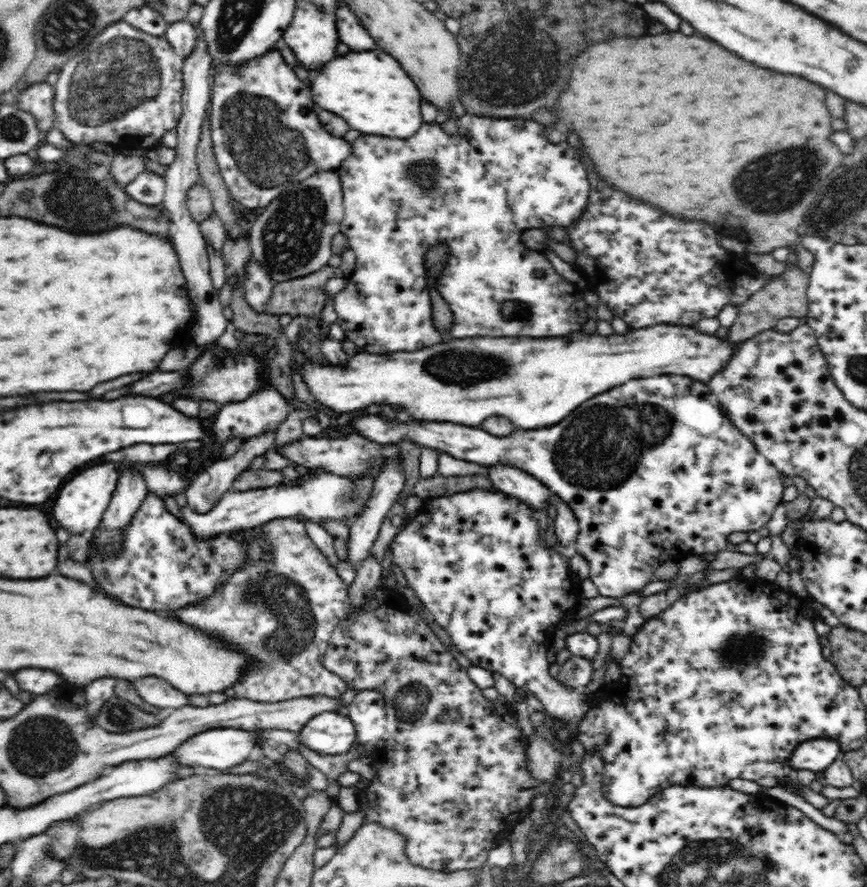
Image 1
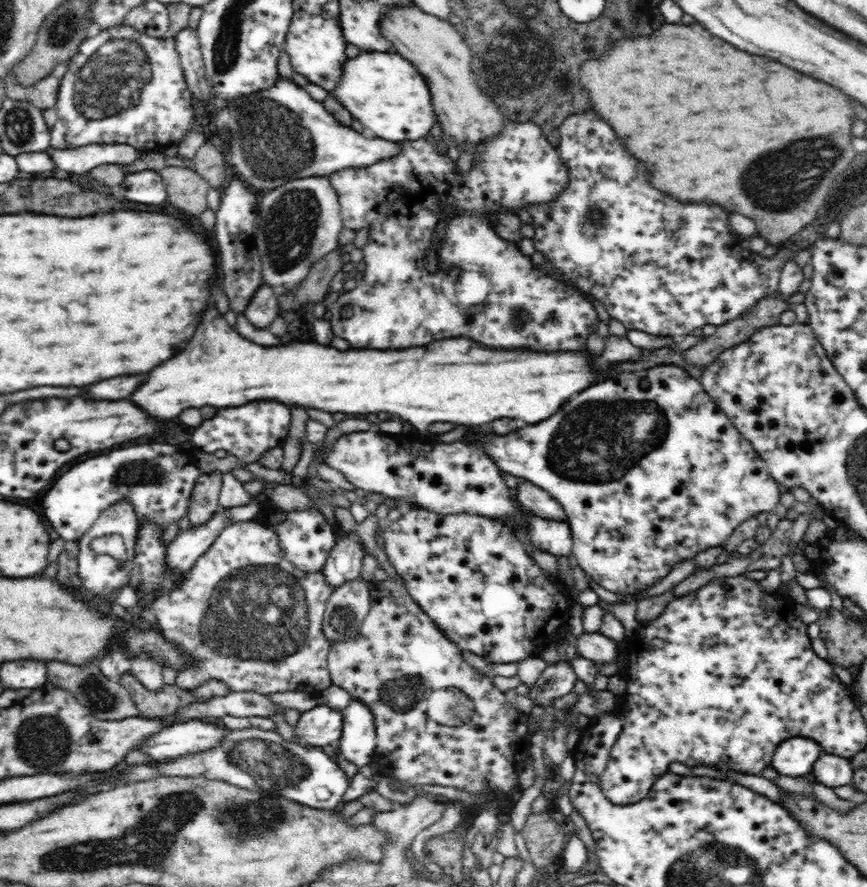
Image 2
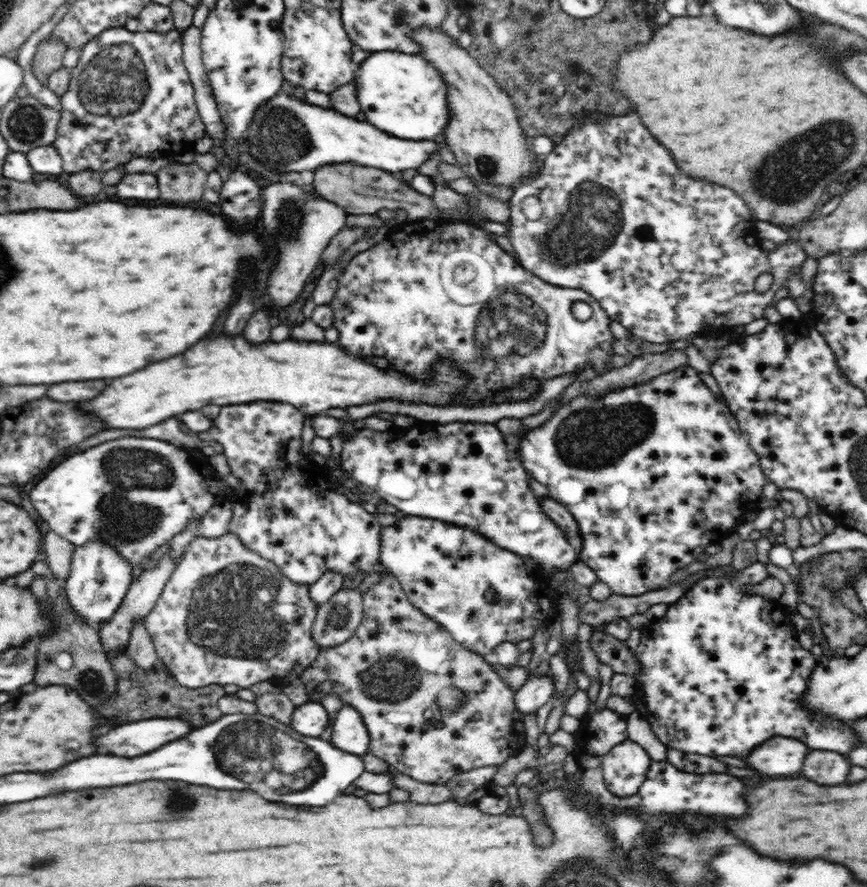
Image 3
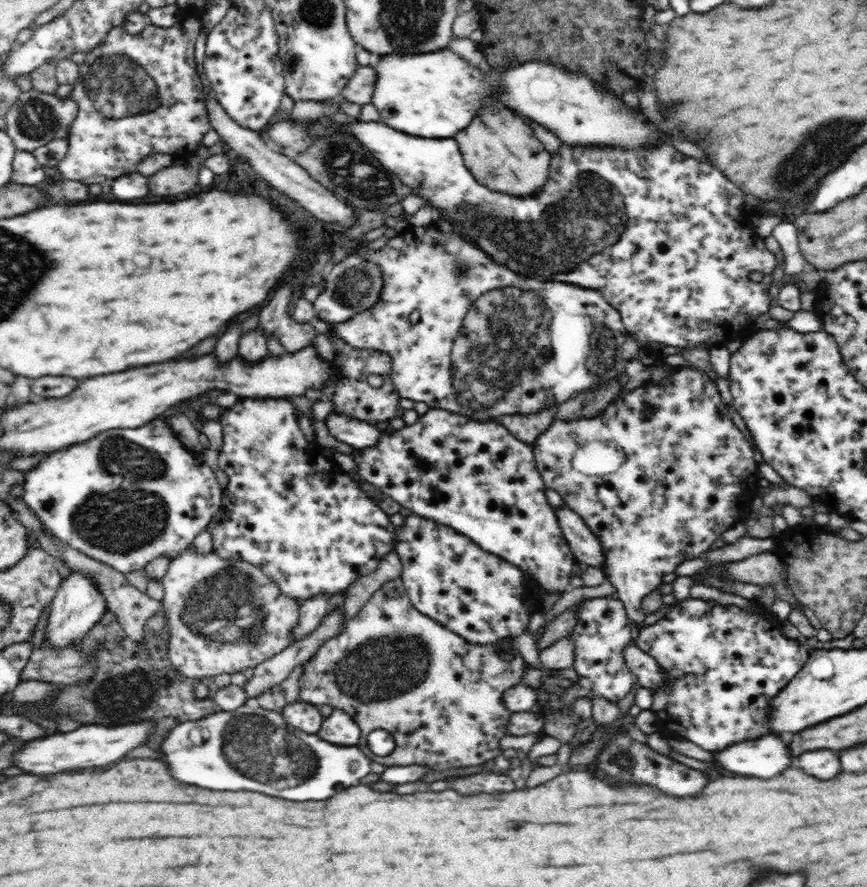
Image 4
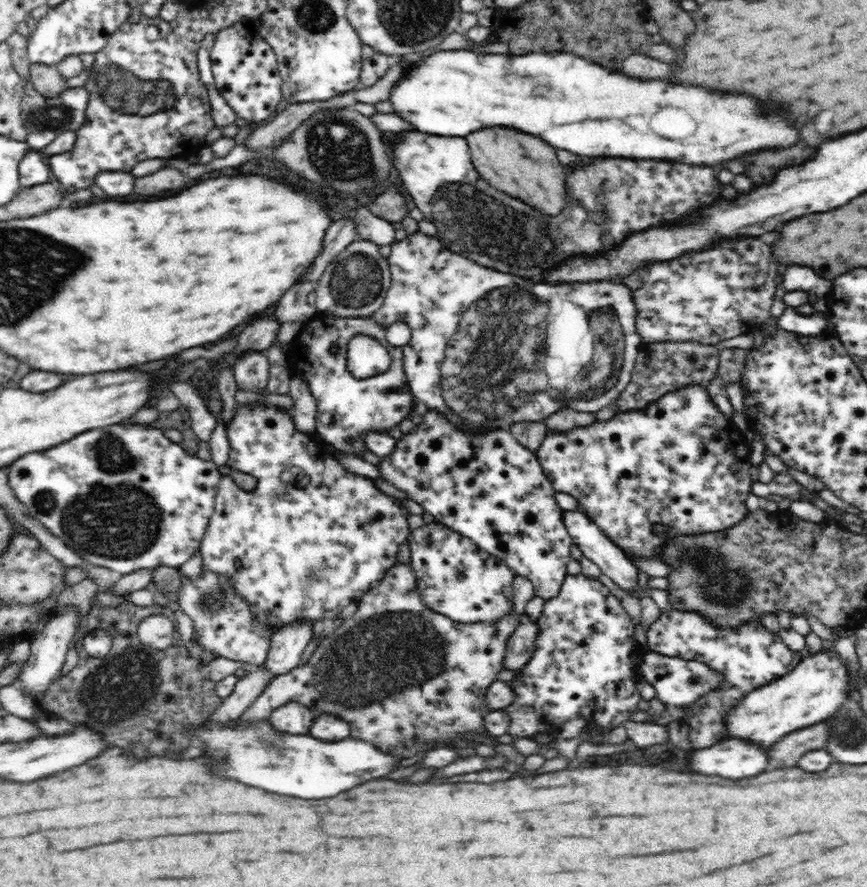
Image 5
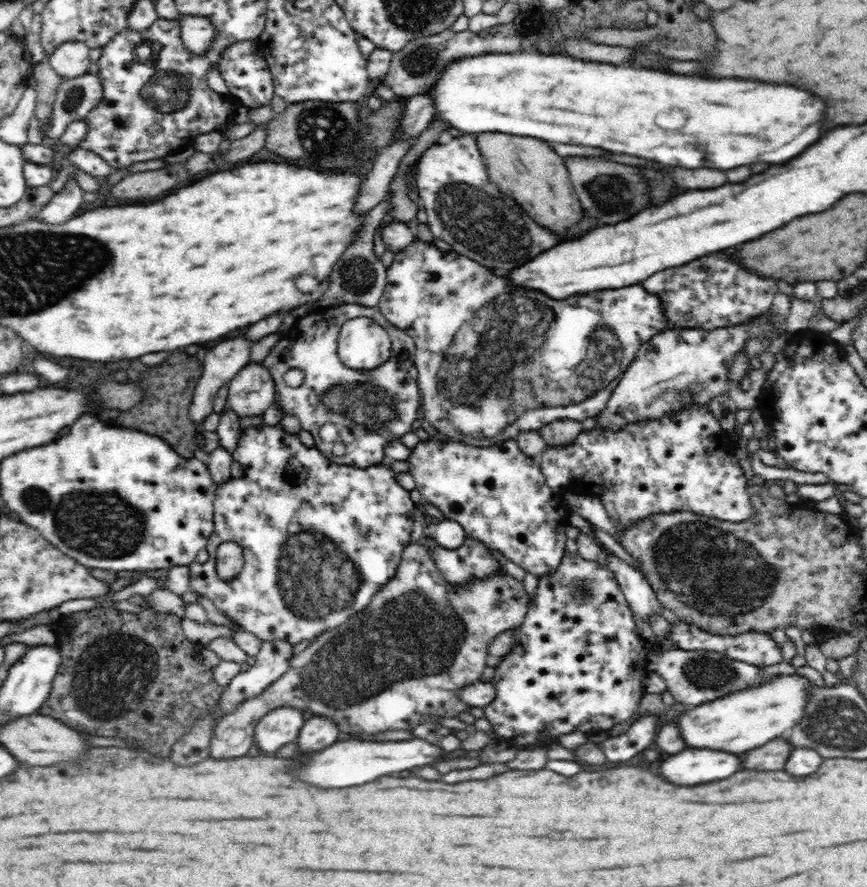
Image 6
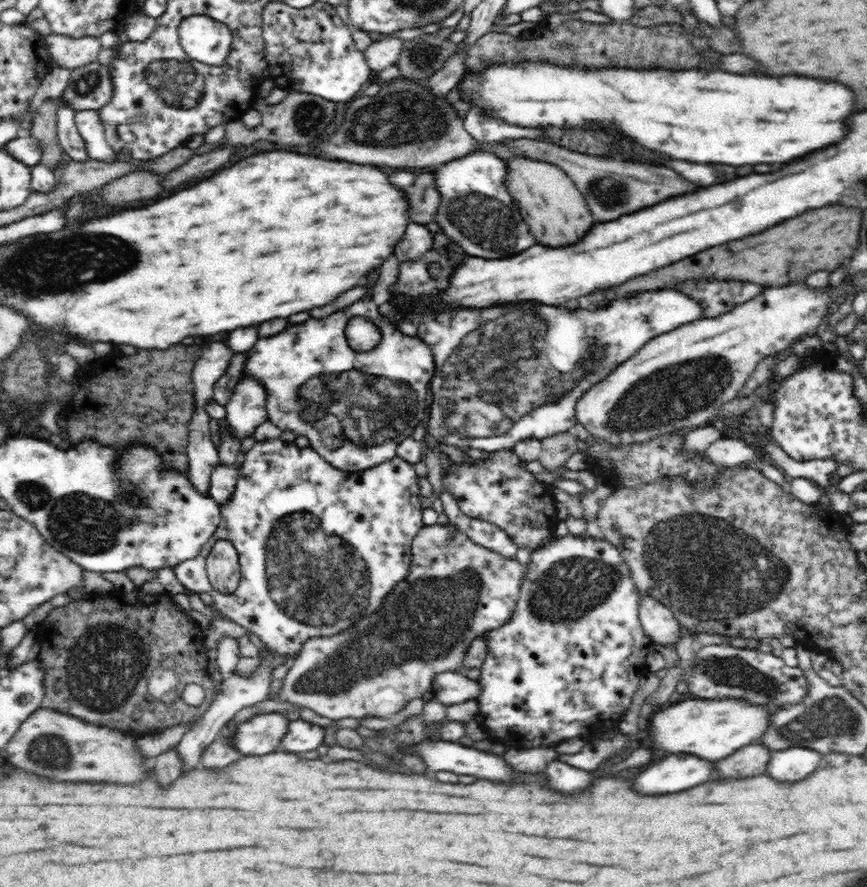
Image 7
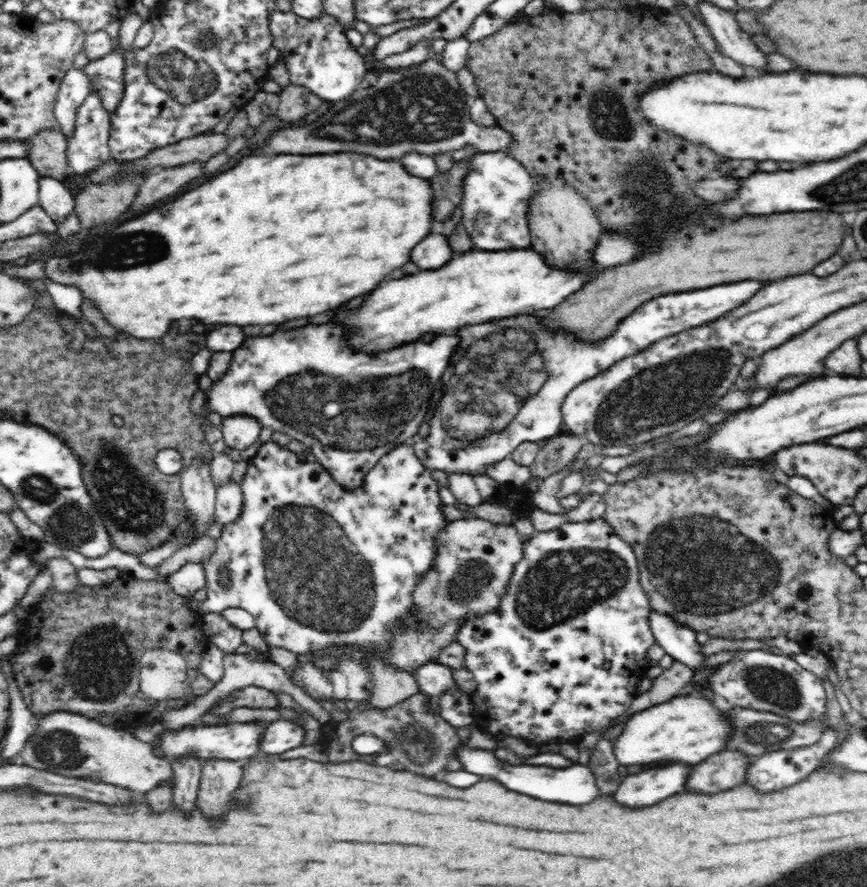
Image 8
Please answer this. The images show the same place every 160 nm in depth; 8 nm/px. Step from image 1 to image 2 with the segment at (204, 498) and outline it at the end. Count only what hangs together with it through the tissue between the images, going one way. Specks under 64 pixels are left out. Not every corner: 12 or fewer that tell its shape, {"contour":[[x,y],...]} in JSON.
{"contour":[[203,473],[189,504],[190,526],[216,511],[222,473]]}

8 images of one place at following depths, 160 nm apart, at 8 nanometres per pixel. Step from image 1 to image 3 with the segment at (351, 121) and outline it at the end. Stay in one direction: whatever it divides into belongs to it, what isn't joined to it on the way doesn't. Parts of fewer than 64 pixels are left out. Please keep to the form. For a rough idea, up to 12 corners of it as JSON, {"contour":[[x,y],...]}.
{"contour":[[374,52],[356,96],[366,120],[432,141],[451,122],[439,69],[414,53]]}

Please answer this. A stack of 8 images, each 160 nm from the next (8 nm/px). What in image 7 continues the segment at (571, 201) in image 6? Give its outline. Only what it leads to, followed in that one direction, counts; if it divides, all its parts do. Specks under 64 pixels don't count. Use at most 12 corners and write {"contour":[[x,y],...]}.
{"contour":[[506,159],[508,192],[540,245],[580,242],[595,224],[562,169]]}

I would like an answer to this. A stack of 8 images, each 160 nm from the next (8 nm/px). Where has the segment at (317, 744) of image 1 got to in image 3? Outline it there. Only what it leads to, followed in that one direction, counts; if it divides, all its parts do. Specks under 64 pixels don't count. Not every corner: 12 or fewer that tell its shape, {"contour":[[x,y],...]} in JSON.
{"contour":[[309,700],[296,707],[290,726],[302,739],[320,737],[330,718]]}

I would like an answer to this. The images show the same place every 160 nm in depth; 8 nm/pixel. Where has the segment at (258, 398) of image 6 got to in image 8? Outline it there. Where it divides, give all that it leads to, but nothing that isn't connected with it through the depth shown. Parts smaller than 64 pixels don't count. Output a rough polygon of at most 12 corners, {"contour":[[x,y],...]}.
{"contour":[[234,415],[221,420],[225,446],[243,450],[258,440],[256,419]]}

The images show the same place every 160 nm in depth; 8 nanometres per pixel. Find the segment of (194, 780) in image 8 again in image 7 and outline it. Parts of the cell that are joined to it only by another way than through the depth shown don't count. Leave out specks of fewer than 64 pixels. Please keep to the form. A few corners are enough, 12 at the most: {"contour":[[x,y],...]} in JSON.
{"contour":[[274,651],[249,675],[232,672],[205,714],[176,744],[181,770],[201,756],[237,712],[268,698]]}

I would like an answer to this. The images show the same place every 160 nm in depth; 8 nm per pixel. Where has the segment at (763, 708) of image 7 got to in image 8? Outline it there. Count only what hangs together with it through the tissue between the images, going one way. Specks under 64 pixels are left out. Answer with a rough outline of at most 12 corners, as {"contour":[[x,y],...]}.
{"contour":[[672,697],[634,714],[620,764],[698,764],[726,750],[710,700]]}

